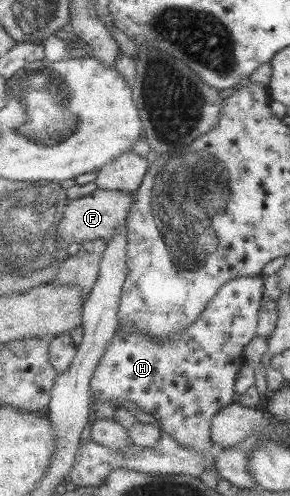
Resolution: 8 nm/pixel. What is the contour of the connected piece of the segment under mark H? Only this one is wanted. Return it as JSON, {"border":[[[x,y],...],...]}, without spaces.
{"border":[[[262,275],[229,281],[208,303],[202,315],[180,335],[158,339],[142,333],[136,327],[119,325],[114,339],[108,345],[91,379],[93,395],[101,401],[108,402],[110,399],[129,399],[156,419],[155,423],[160,425],[160,431],[174,437],[182,446],[196,449],[205,457],[212,455],[215,443],[212,441],[210,429],[214,415],[236,402],[234,385],[244,365],[240,361],[244,361],[246,345],[257,337],[258,333],[264,281],[265,277]]]}

